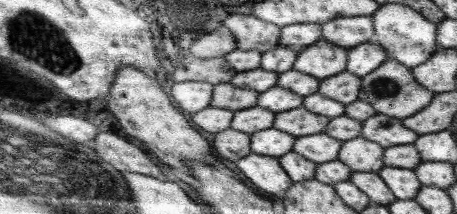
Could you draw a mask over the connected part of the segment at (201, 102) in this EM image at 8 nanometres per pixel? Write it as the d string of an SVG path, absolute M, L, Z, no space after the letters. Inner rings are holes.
M187 81L172 86L174 101L188 114L193 114L210 107L213 85L204 81Z

